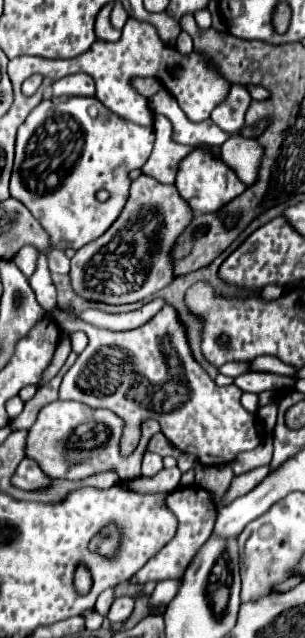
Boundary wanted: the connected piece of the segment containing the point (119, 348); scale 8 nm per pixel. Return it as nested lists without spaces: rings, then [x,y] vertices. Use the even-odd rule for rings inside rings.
[[[164,305],[160,309],[160,313],[156,313],[156,317],[152,317],[144,327],[140,327],[136,331],[128,331],[128,333],[110,333],[104,329],[96,329],[84,321],[80,321],[80,318],[70,317],[64,311],[58,313],[56,322],[67,334],[84,331],[90,339],[88,347],[78,355],[72,369],[68,369],[68,373],[64,375],[60,391],[58,391],[58,399],[80,401],[90,407],[104,407],[104,409],[118,413],[126,423],[122,445],[120,445],[124,455],[128,455],[138,445],[140,421],[144,421],[148,417],[158,419],[168,441],[174,447],[178,447],[180,451],[194,455],[202,465],[210,465],[210,467],[212,465],[228,465],[238,457],[238,453],[252,451],[260,445],[262,435],[264,435],[262,423],[258,423],[258,417],[248,413],[240,405],[242,391],[238,387],[232,387],[232,385],[218,387],[210,379],[206,369],[194,359],[190,343],[188,343],[186,325],[180,321],[176,307]]]

